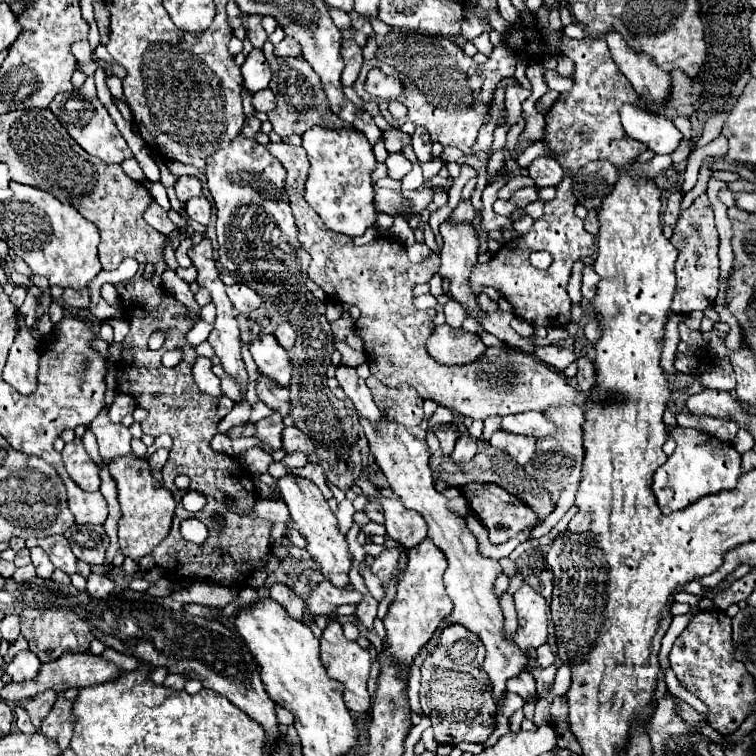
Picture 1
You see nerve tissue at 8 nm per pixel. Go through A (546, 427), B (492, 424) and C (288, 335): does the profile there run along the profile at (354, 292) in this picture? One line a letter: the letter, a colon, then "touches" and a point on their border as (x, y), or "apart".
A: touches (522, 412)
B: touches (493, 415)
C: apart

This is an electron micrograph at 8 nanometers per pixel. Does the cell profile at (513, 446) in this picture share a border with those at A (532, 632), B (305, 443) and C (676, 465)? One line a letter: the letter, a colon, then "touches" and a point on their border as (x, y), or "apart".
A: apart
B: apart
C: apart

